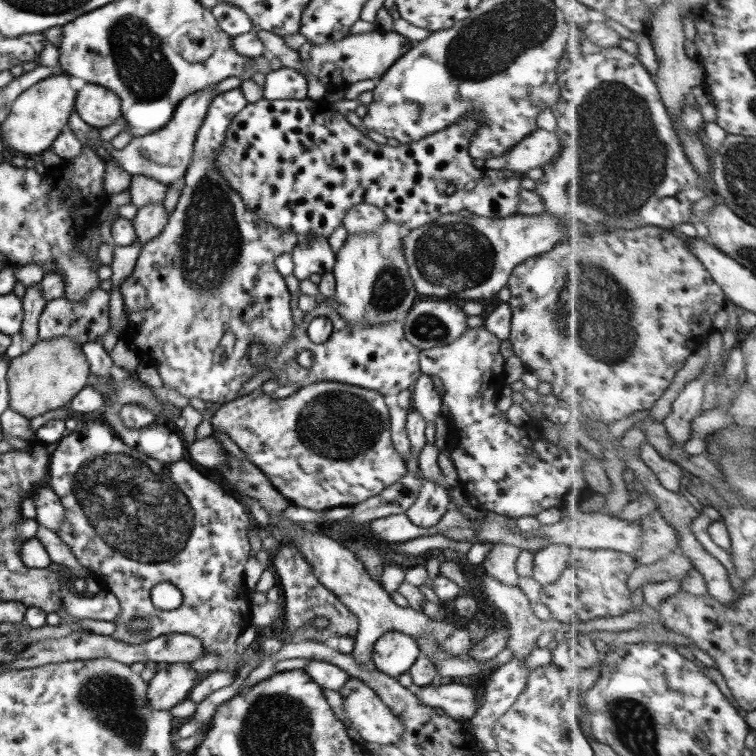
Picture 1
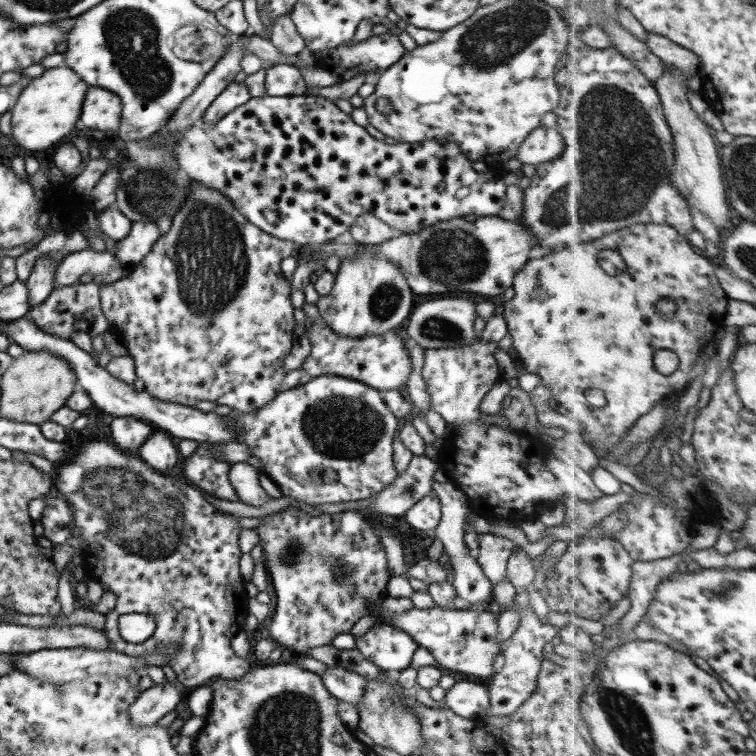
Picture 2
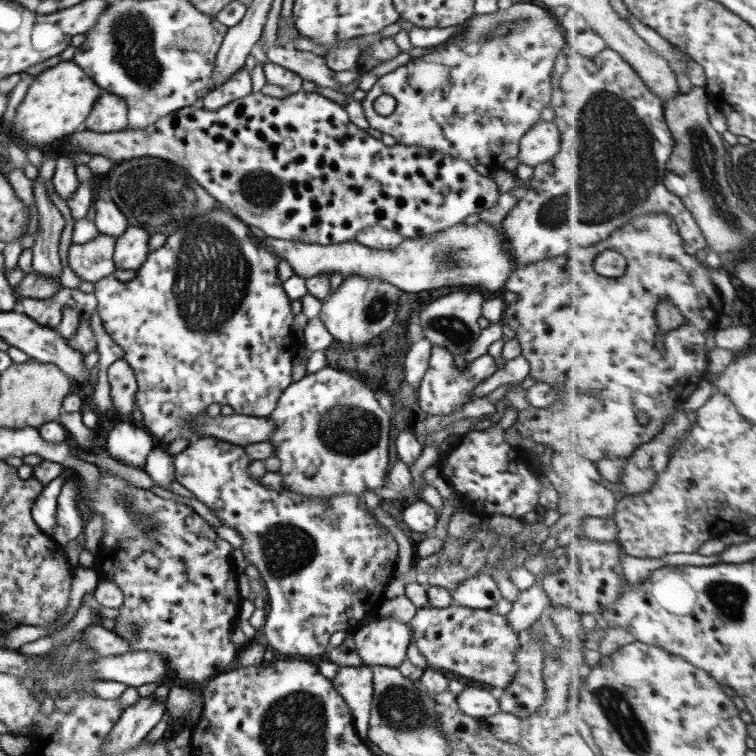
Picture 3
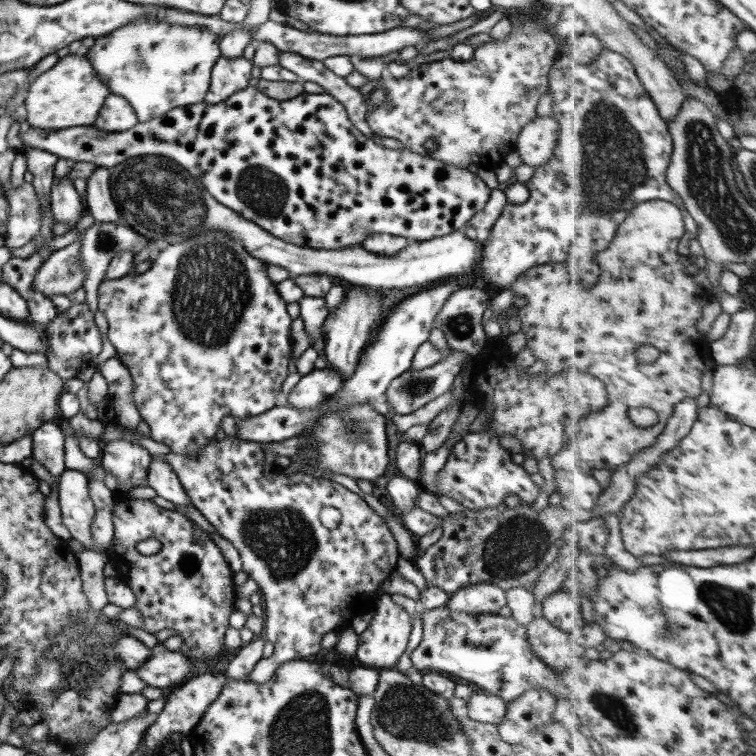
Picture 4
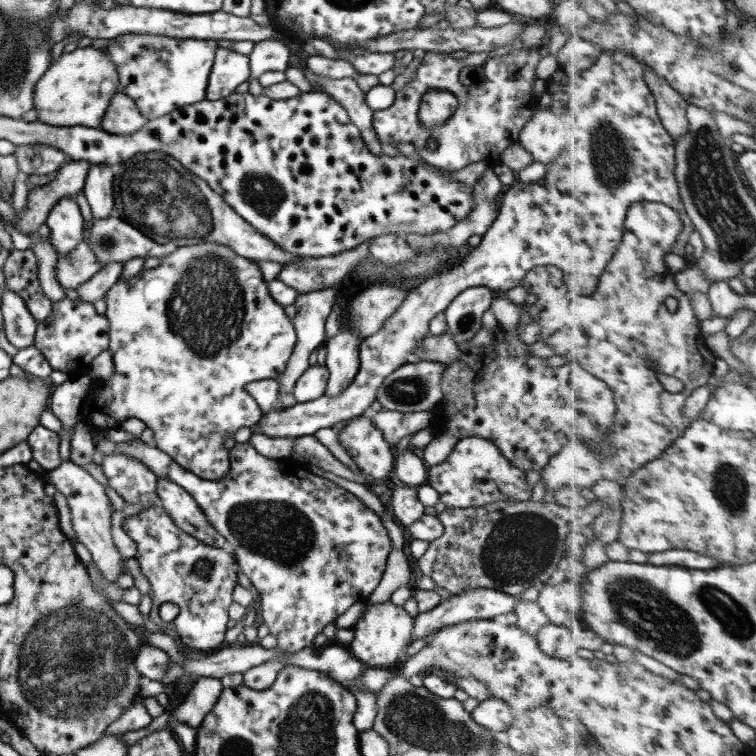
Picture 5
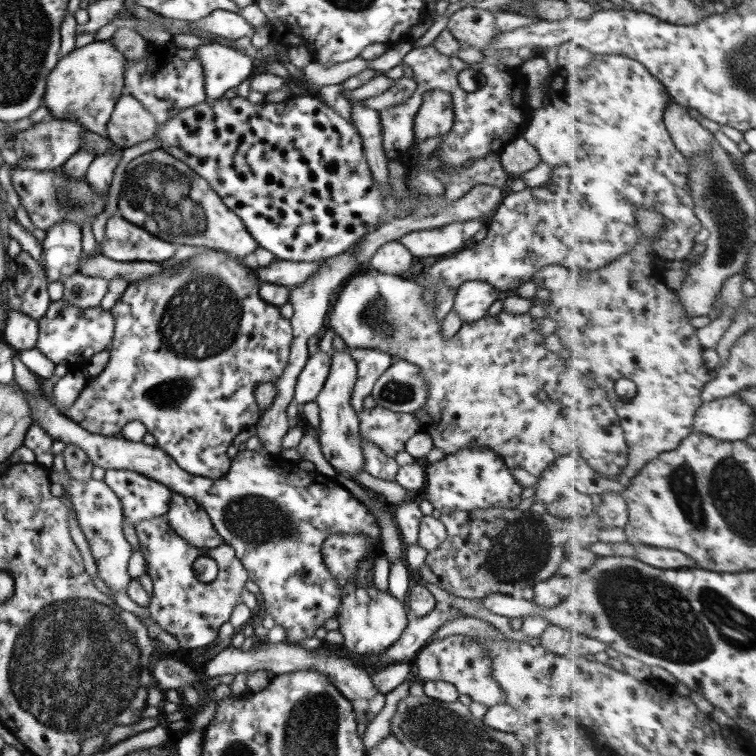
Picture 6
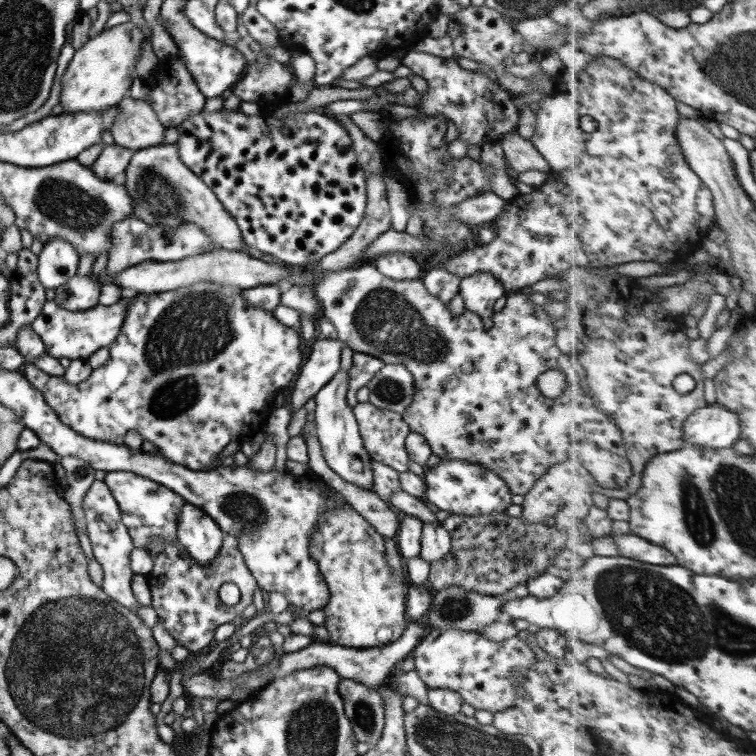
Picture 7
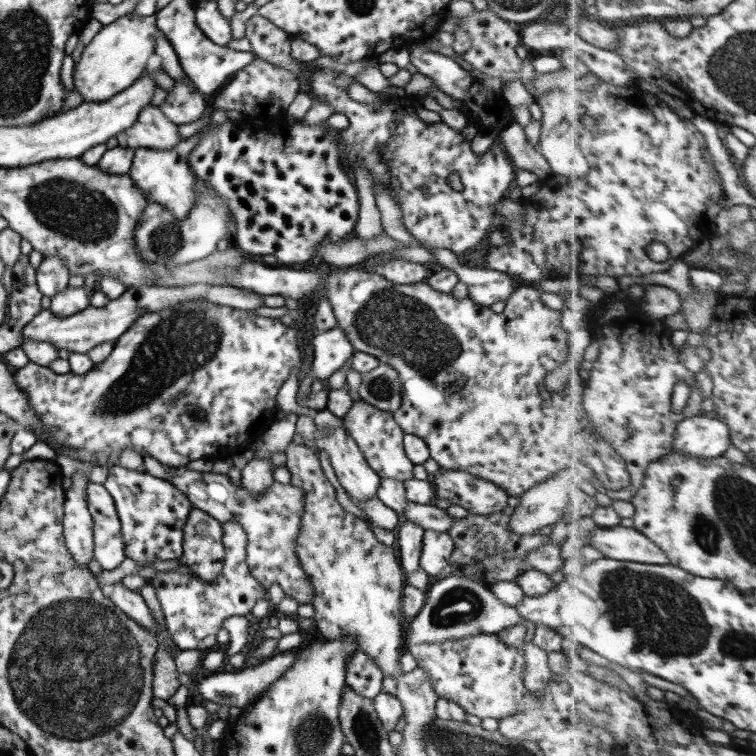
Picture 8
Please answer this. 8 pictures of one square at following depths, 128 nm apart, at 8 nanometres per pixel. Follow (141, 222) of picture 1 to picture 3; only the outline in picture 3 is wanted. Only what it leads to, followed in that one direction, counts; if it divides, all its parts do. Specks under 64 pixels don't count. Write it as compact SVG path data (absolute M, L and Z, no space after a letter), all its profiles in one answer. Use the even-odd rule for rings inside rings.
M128 227L123 236L117 238L112 258L113 269L138 270L148 256L148 240L151 235L144 229Z

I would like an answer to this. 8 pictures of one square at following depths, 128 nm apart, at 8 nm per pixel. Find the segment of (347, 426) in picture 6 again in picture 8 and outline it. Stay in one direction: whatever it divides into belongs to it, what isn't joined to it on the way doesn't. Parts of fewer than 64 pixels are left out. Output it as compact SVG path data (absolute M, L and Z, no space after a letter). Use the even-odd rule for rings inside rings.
M339 425L338 428L329 428L325 430L326 436L318 438L319 450L325 450L330 458L330 464L345 491L351 498L355 500L370 500L376 496L381 478L370 468L366 462L363 452L359 446L352 440L349 432L345 429L344 425Z

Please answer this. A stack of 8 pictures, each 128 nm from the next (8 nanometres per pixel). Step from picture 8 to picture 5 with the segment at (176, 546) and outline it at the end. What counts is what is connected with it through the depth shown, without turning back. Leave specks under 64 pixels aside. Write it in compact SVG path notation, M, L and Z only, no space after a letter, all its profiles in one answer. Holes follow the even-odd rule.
M106 454L102 461L101 468L108 479L110 488L114 488L116 492L128 504L140 504L148 509L152 506L159 505L159 496L157 493L157 476L143 463L131 456L125 454Z

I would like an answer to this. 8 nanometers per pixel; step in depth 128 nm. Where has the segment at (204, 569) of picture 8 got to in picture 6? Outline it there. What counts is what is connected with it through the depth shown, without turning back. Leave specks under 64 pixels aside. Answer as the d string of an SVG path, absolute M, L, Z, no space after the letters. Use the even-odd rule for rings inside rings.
M172 491L166 517L174 532L196 548L208 550L225 543L207 512L194 499Z

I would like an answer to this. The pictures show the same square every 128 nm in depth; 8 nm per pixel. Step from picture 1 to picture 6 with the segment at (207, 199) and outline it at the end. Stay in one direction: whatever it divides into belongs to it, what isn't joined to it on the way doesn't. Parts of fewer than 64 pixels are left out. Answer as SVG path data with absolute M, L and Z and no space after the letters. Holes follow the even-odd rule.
M206 43L196 49L205 76L208 100L220 99L228 90L240 86L253 74L256 64L246 52L221 43ZM221 249L200 251L192 258L192 264L188 268L180 268L176 272L168 272L168 270L170 269L165 269L164 272L155 274L151 278L129 284L120 300L109 310L114 317L115 324L113 339L108 348L110 362L102 370L102 373L89 379L89 383L82 389L74 404L65 412L65 416L88 432L110 437L120 436L120 432L126 424L134 421L140 422L147 428L147 432L156 438L155 446L167 452L180 468L196 476L217 479L229 471L232 460L226 455L226 450L232 444L234 437L249 427L256 426L261 417L261 410L255 397L257 385L262 382L275 383L288 366L293 328L290 319L280 315L279 307L261 299L258 294L261 282L253 269L237 260L237 257L222 252Z

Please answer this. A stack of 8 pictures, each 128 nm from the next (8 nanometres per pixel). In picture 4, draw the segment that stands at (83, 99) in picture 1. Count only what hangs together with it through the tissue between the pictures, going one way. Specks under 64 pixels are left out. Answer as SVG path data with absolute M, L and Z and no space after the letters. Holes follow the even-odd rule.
M110 94L106 97L93 127L106 132L123 132L136 126L138 120L128 100Z

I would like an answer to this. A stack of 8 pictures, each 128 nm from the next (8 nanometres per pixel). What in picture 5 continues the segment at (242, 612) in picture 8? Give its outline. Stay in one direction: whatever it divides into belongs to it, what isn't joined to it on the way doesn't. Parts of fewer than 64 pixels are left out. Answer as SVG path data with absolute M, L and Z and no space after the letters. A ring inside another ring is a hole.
M160 505L129 516L123 521L122 528L136 542L137 554L134 557L152 588L150 621L160 629L177 632L179 642L190 650L211 654L227 645L228 610L233 603L232 593L238 585L239 571L233 553L211 547L186 534ZM198 560L210 561L211 570L206 578L198 576L194 570ZM164 603L172 603L180 609L172 622L165 623L159 616L159 609Z

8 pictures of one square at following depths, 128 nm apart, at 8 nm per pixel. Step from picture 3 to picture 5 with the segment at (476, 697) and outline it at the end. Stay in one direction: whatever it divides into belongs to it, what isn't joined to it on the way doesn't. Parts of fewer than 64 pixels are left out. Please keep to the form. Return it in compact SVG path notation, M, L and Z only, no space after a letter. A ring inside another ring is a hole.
M492 696L489 700L479 702L470 716L478 725L502 736L514 723L514 716L510 710L511 706L508 703Z

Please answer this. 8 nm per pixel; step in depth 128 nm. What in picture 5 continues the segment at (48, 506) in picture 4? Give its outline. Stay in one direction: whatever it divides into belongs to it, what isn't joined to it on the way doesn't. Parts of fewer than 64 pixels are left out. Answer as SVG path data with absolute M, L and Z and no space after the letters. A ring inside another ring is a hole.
M42 425L36 426L25 440L31 448L33 459L49 472L58 468L62 459L58 448L60 444L60 435Z

